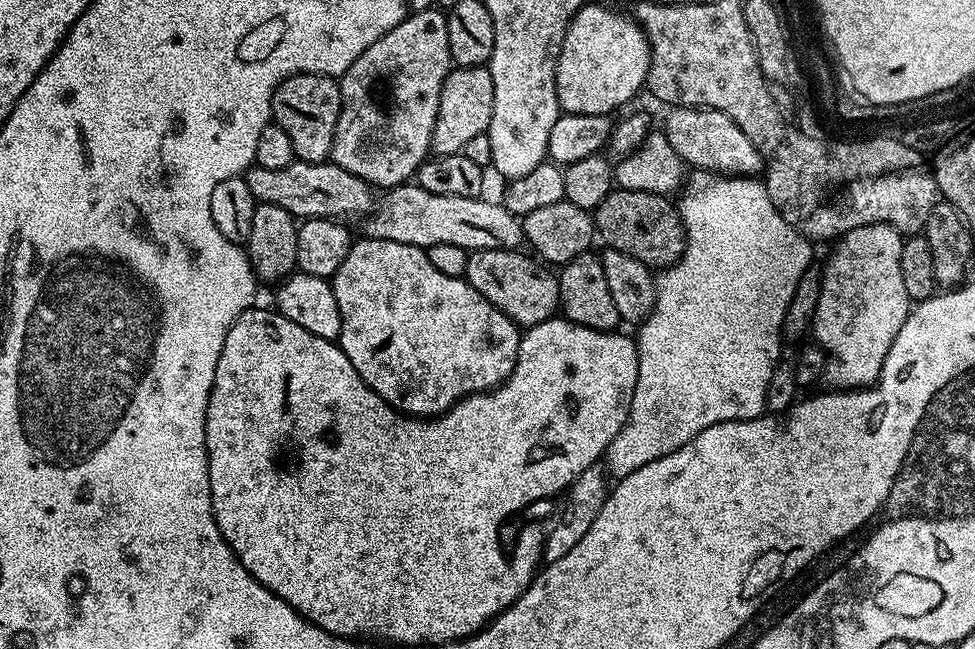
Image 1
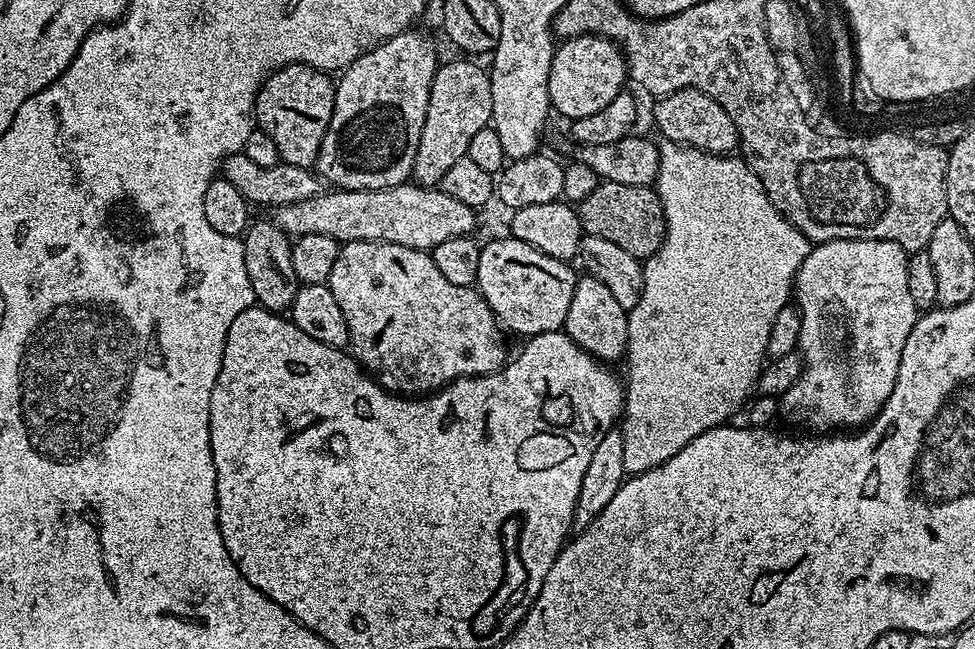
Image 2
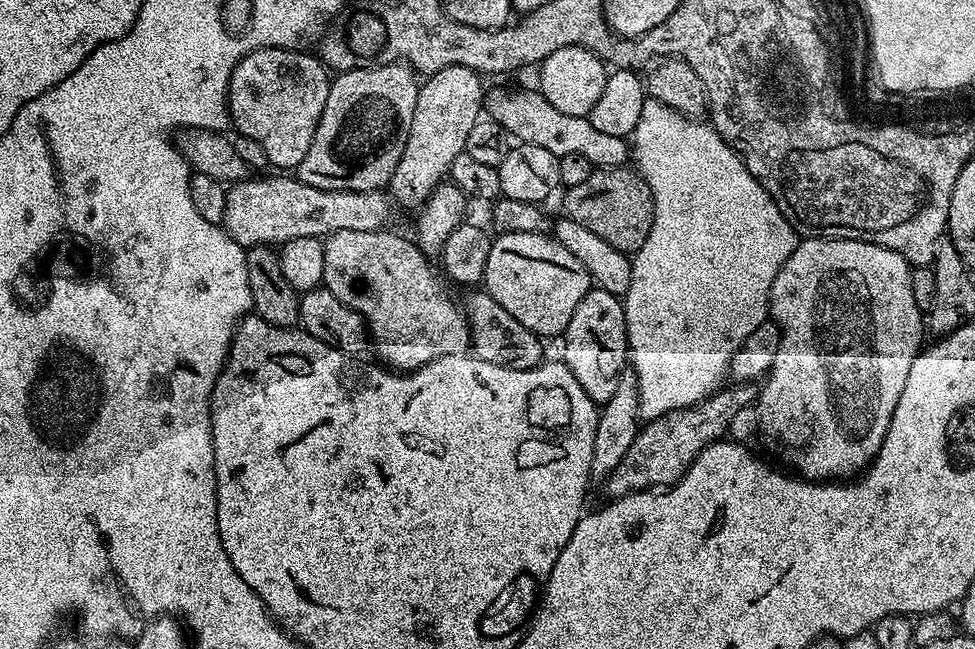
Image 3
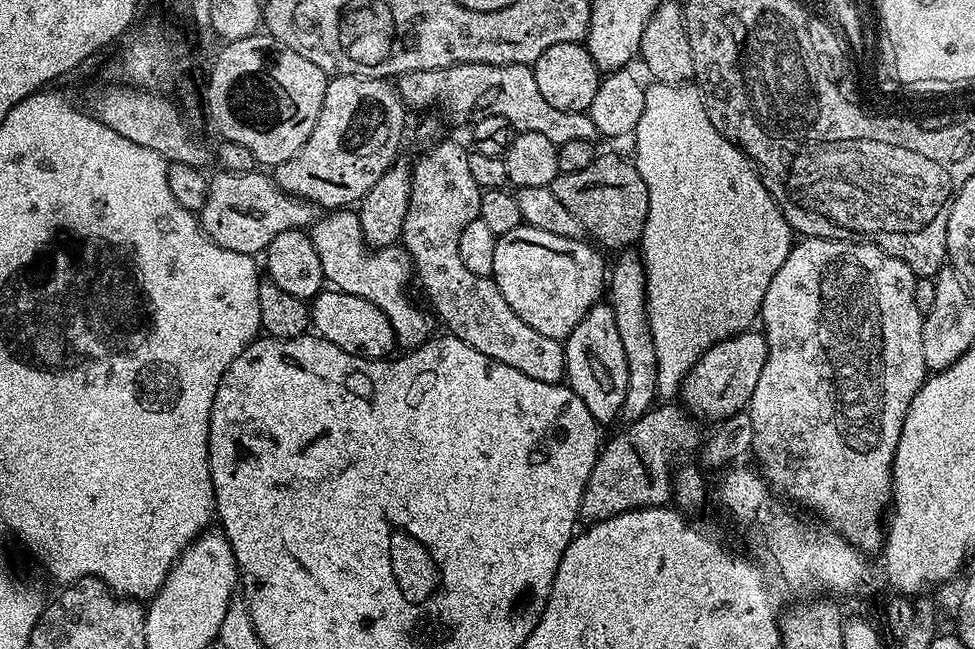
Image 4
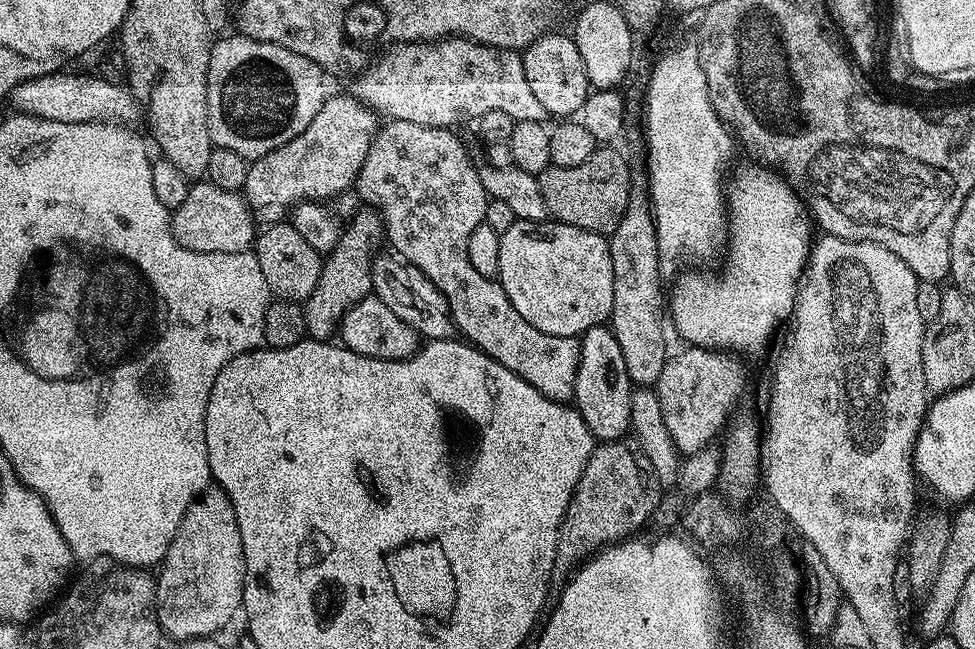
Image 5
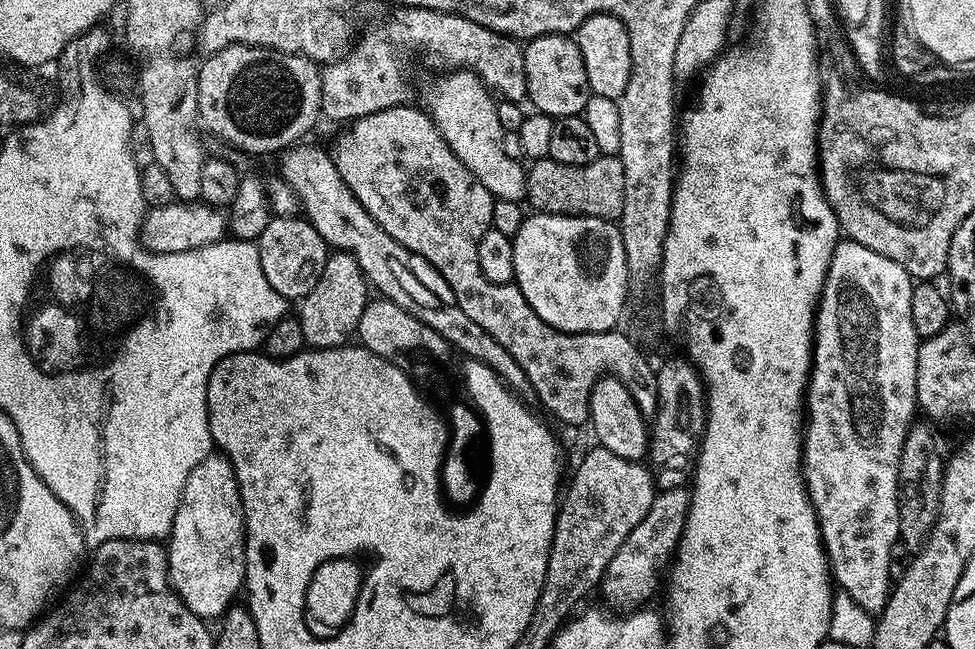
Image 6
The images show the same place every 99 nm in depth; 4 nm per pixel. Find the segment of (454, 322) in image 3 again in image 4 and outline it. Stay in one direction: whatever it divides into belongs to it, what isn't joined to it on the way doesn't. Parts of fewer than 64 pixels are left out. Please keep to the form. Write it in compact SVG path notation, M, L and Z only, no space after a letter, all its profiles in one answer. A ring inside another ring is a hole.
M351 207L328 210L312 225L310 235L318 262L322 262L325 281L335 291L366 298L386 314L396 332L396 343L401 349L411 350L433 335L433 317L423 312L408 297L408 283L413 283L414 269L408 251L403 246L370 248L364 240L359 215Z

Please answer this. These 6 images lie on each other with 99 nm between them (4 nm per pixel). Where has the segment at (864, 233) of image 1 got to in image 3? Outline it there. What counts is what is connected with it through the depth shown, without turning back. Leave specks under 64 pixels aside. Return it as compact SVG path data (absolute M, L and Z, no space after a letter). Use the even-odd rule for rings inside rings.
M801 239L790 258L786 258L782 270L778 270L770 290L768 306L771 319L780 328L780 345L778 354L774 354L774 366L763 379L759 389L760 431L763 439L768 439L776 447L777 454L789 464L787 467L795 470L803 479L828 482L833 478L852 478L863 473L879 456L880 447L894 418L894 410L898 406L898 398L902 398L902 390L906 390L914 358L922 350L920 339L926 336L925 317L918 302L914 302L914 294L910 290L911 277L912 268L902 254L861 240Z

